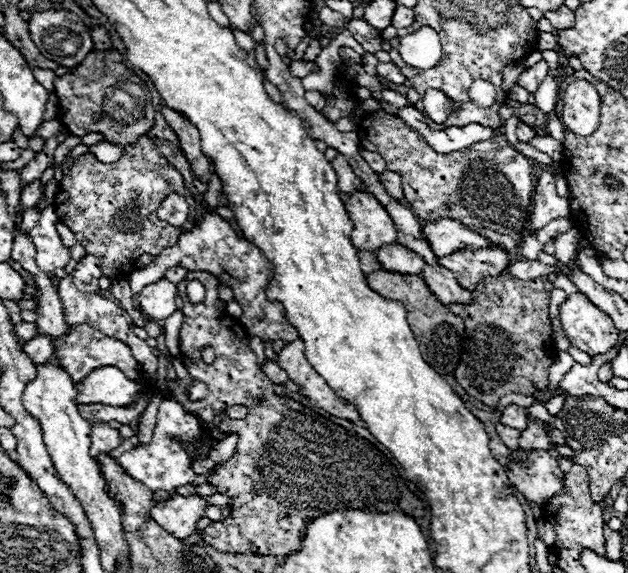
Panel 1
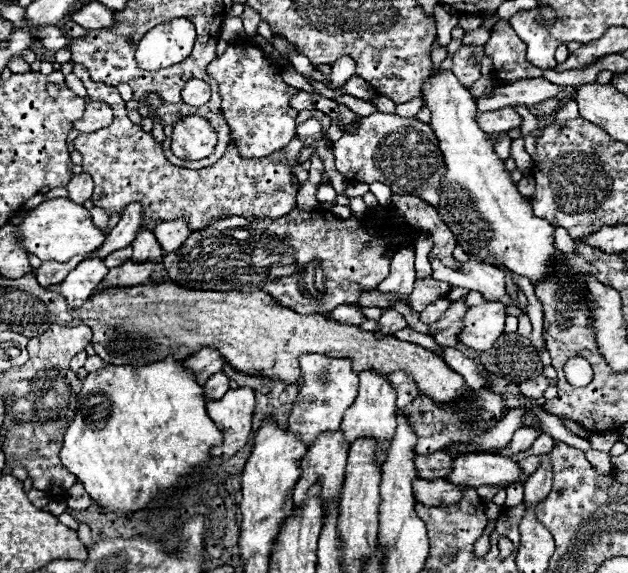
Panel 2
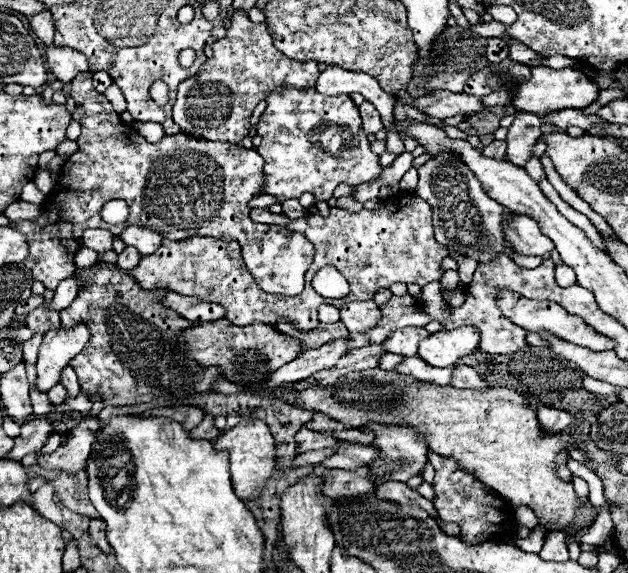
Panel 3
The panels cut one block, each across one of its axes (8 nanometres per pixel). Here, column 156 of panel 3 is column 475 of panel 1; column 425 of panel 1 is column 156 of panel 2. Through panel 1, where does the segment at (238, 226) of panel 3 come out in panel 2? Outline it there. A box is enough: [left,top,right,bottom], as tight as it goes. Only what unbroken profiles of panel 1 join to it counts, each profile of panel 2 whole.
[72,64,304,230]

